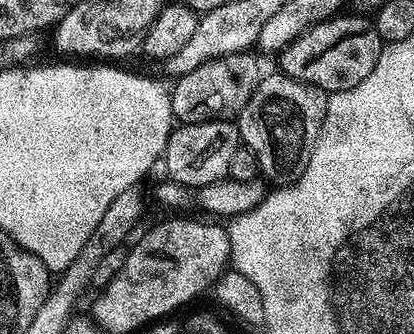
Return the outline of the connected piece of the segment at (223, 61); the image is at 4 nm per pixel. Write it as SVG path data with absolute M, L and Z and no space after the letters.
M245 52L243 54L222 56L194 68L194 72L179 75L175 79L176 87L173 85L170 90L173 119L177 123L183 124L185 122L227 122L239 116L242 108L246 108L250 96L254 96L256 85L260 83L262 77L262 71L260 71L260 66L256 63L254 55L256 54Z

